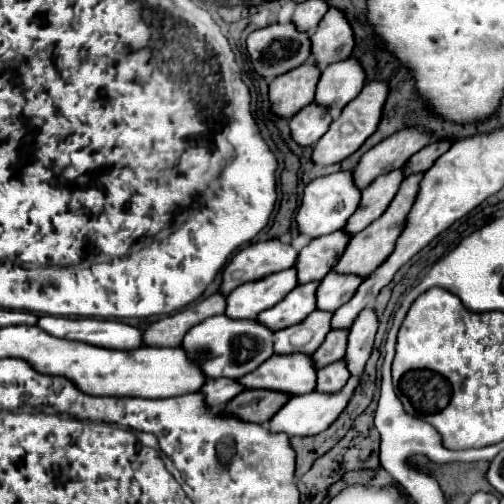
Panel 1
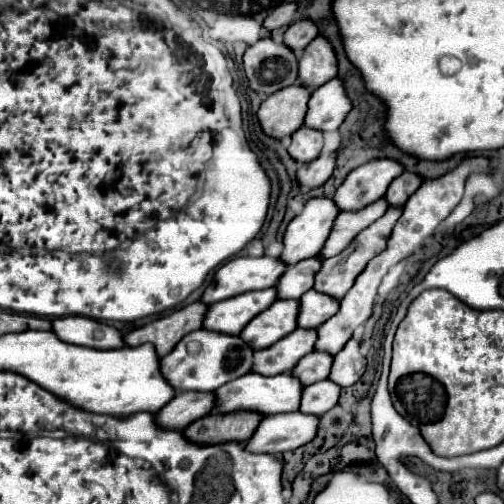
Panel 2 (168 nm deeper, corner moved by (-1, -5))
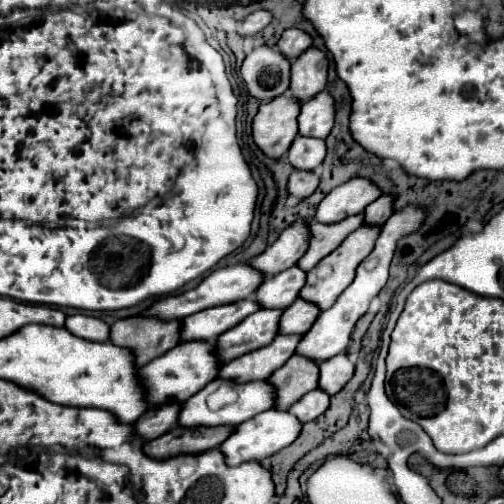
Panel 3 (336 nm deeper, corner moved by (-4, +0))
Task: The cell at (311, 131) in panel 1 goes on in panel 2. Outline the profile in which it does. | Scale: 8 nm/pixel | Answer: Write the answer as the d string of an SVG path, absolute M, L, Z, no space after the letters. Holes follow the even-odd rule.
M301 127L291 135L289 155L297 163L307 163L307 161L317 159L321 149L323 149L323 133L319 133L319 129Z

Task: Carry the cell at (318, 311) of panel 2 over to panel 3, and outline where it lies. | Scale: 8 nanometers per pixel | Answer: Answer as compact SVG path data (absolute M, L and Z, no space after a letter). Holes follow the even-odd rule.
M298 298L290 308L282 312L278 334L304 334L310 330L318 314L320 310L314 304Z

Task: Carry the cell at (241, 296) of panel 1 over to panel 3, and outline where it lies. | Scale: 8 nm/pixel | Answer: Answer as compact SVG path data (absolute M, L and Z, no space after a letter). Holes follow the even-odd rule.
M240 300L234 304L214 306L190 314L182 320L182 342L184 340L208 340L214 342L222 332L234 328L252 312L260 310L256 300Z

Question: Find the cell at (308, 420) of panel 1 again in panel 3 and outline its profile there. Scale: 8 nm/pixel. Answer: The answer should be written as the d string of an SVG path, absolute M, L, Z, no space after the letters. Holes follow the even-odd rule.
M266 410L266 412L260 412L258 416L238 424L234 428L234 432L222 442L222 454L224 454L224 460L226 460L226 466L238 466L242 462L260 462L276 452L280 452L282 448L286 448L288 444L292 444L298 434L302 430L302 424L298 422L296 416L292 416L290 412L276 412L276 410Z

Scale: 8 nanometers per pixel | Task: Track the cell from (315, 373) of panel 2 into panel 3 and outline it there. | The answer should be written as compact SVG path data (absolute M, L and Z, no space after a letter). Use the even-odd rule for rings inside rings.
M292 356L286 360L284 366L280 366L270 378L268 384L274 386L276 392L276 402L274 402L274 410L288 410L294 402L298 402L306 392L312 392L314 388L318 388L318 364L304 358L304 356Z

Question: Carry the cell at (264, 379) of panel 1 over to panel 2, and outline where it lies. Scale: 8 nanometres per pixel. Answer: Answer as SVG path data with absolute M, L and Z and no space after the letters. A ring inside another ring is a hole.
M247 373L247 377L239 377L237 381L223 385L215 393L221 401L219 409L223 413L229 413L235 409L245 409L245 411L259 411L261 415L273 415L273 413L297 411L301 395L303 395L303 385L299 379L295 379L293 373L279 373L273 377L259 375L259 373Z

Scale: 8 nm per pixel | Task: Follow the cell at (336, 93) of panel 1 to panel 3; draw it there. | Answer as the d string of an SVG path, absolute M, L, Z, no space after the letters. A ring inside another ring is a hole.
M324 90L300 106L298 134L312 138L326 138L334 126L334 98Z

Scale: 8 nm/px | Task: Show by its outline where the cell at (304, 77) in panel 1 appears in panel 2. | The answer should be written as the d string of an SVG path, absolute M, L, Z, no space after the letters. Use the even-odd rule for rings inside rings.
M299 83L269 95L257 111L263 131L277 139L283 139L295 133L303 125L309 95L311 95L311 89Z

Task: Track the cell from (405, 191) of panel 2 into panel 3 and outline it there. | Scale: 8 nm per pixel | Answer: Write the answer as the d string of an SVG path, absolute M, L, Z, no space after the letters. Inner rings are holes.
M382 194L378 200L366 206L364 224L366 226L382 226L392 216L392 196Z

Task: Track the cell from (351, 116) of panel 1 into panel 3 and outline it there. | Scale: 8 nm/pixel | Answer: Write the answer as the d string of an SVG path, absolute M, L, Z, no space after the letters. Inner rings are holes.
M294 170L288 178L288 196L304 200L306 196L310 196L316 186L318 186L318 176L314 172L302 172L302 170Z

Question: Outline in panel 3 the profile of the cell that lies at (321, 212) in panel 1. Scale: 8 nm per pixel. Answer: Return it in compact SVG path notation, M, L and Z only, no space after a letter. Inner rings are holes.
M292 224L288 226L278 240L268 246L260 256L252 258L248 264L252 268L258 268L264 276L280 274L282 270L288 270L298 262L298 258L308 248L308 226L306 224Z

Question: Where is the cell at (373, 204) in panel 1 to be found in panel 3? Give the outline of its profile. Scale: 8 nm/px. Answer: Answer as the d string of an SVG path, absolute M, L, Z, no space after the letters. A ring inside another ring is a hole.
M362 214L358 216L350 216L344 218L336 224L320 224L316 220L312 220L308 224L310 230L310 242L308 242L308 250L304 252L304 256L296 262L298 268L302 268L304 272L310 272L310 268L314 268L324 256L328 256L330 252L334 252L338 248L338 244L342 244L342 240L354 232L356 228L362 226Z

